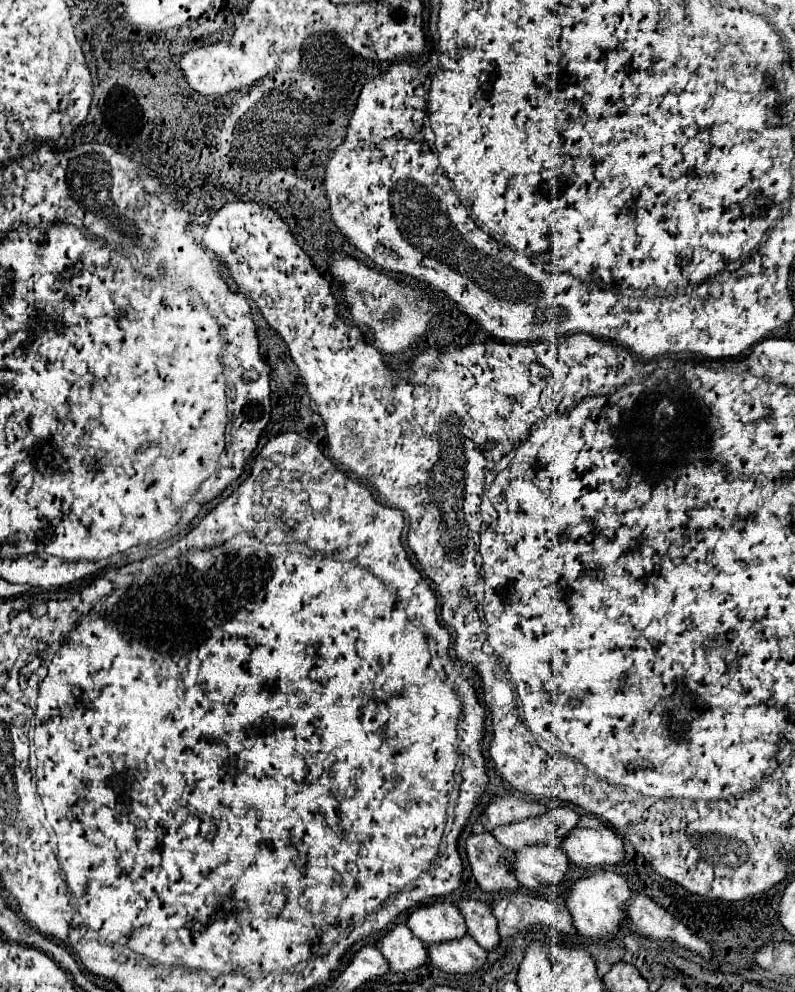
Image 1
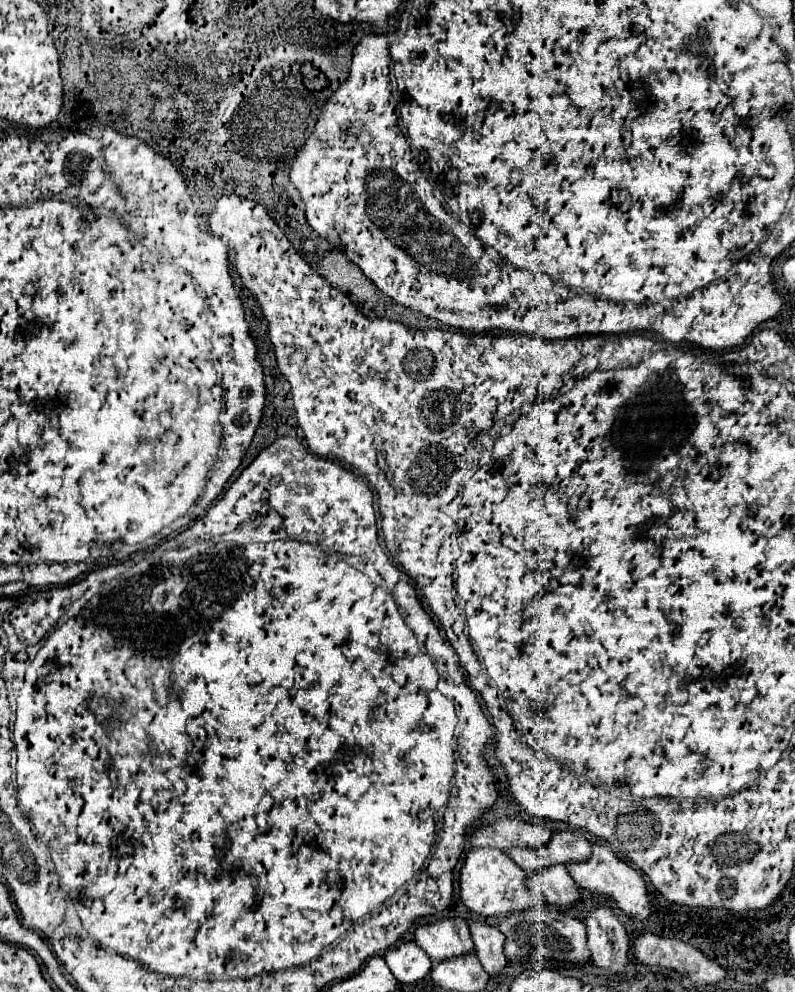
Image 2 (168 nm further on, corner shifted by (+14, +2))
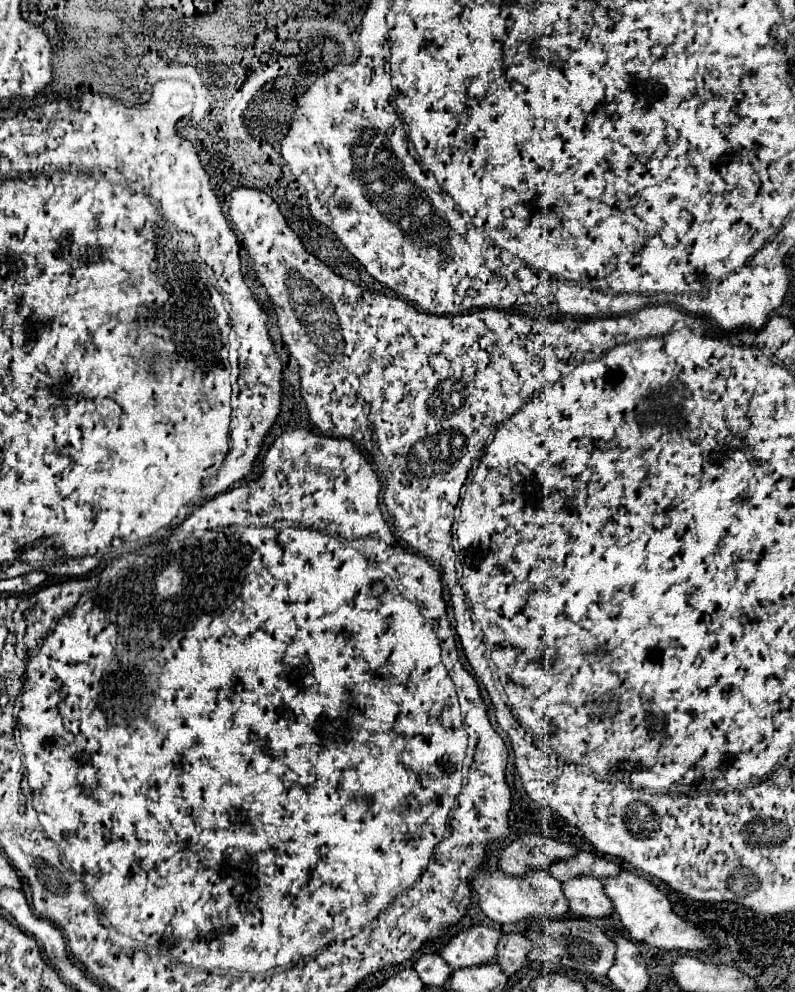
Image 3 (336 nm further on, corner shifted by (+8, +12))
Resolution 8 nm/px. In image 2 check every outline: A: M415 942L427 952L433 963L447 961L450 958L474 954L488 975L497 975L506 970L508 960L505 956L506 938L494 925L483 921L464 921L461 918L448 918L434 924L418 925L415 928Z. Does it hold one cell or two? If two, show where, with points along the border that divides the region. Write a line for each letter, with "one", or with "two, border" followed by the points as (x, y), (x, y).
A: two, border (467, 921), (474, 946), (473, 952)

